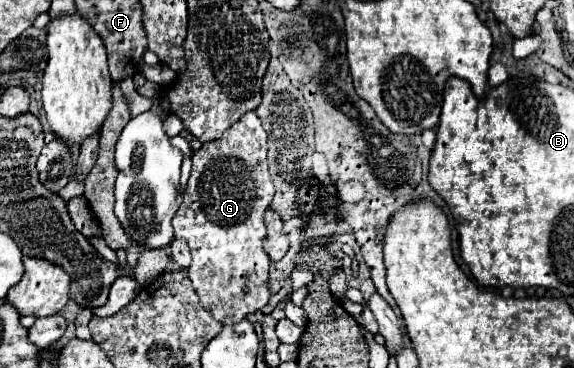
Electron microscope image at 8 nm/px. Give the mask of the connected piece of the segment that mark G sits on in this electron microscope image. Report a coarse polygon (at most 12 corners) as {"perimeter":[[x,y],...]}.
{"perimeter":[[255,111],[193,153],[171,223],[201,305],[269,301],[275,189]]}

